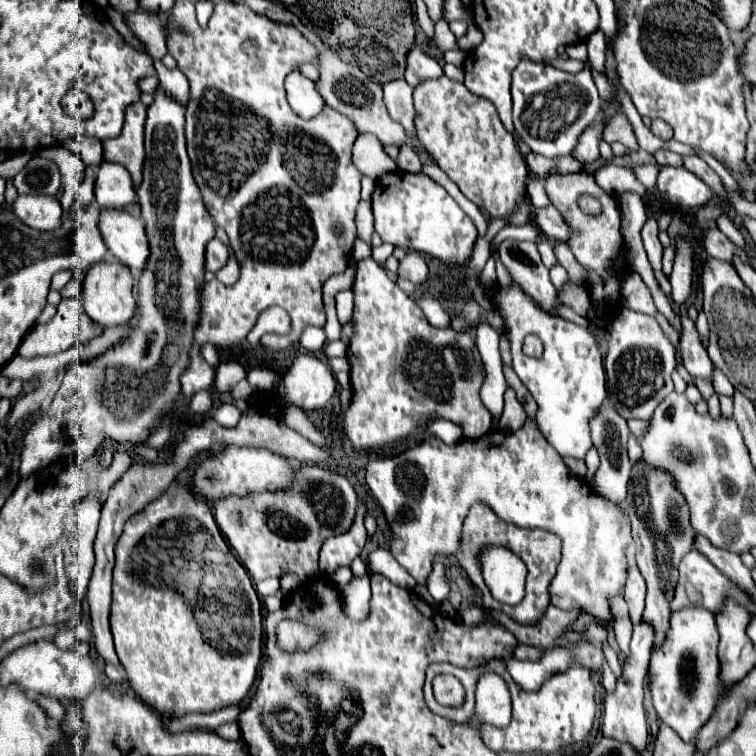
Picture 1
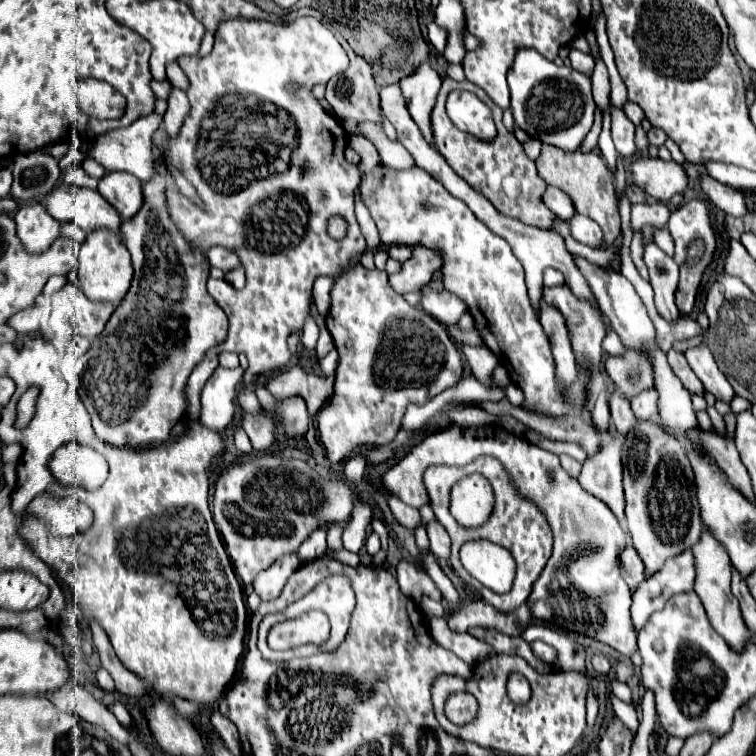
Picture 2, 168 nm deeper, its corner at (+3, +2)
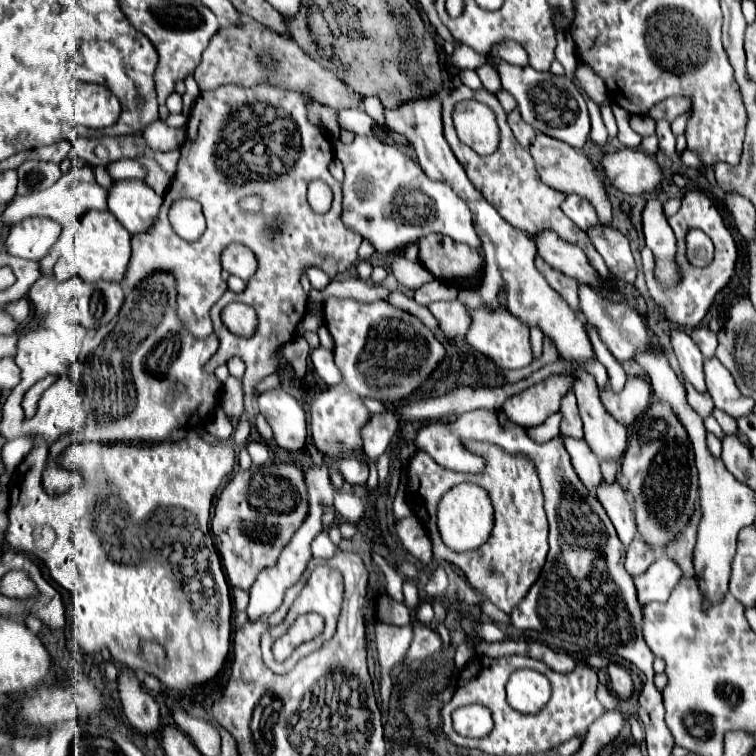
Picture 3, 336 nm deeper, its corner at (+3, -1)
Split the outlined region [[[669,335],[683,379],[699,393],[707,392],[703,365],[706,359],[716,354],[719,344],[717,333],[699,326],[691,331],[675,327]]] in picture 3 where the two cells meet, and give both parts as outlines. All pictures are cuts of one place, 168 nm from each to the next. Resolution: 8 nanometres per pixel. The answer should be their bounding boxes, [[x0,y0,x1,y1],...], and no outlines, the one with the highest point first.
[[688,326,718,359],[669,327,707,393]]

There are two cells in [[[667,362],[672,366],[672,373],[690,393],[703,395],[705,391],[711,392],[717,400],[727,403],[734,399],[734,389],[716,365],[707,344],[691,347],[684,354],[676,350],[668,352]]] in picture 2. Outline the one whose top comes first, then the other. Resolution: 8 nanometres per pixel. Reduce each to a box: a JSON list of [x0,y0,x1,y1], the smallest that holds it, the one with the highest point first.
[[683,344,734,403],[667,350,705,395]]

